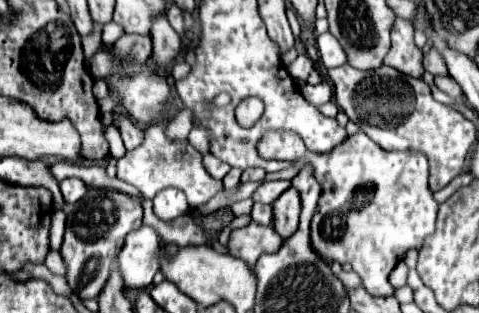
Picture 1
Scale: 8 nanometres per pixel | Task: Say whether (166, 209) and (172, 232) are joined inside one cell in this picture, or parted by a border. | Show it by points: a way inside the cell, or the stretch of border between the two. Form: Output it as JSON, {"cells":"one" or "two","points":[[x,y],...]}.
{"cells":"two","points":[[153,199],[154,214],[156,214],[156,216],[159,216],[163,221],[166,221],[167,223],[177,220],[179,217],[188,215]]}

